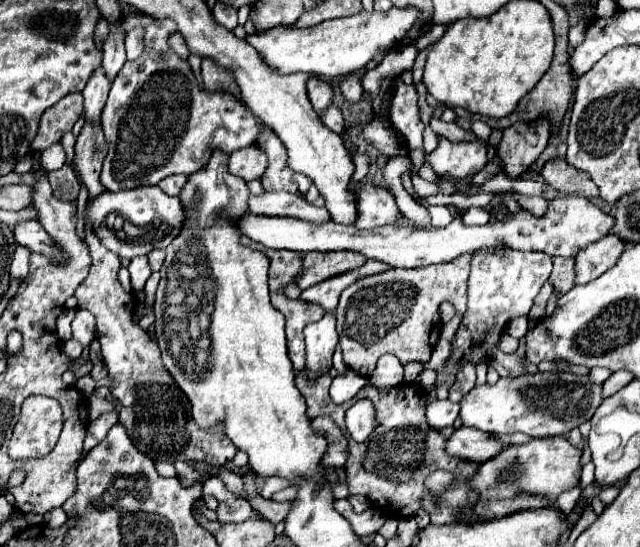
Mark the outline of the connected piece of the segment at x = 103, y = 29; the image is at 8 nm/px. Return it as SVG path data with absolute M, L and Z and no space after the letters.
M103 16L97 20L97 26L95 26L95 32L93 32L93 34L95 34L95 36L93 36L95 46L101 50L103 38L107 38L107 34L109 34L109 22L107 22Z

